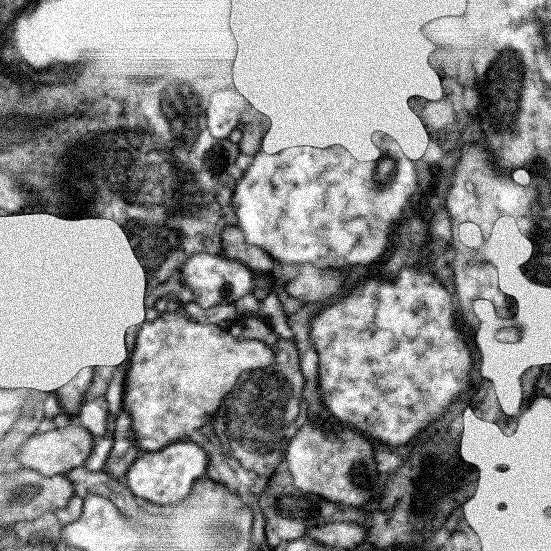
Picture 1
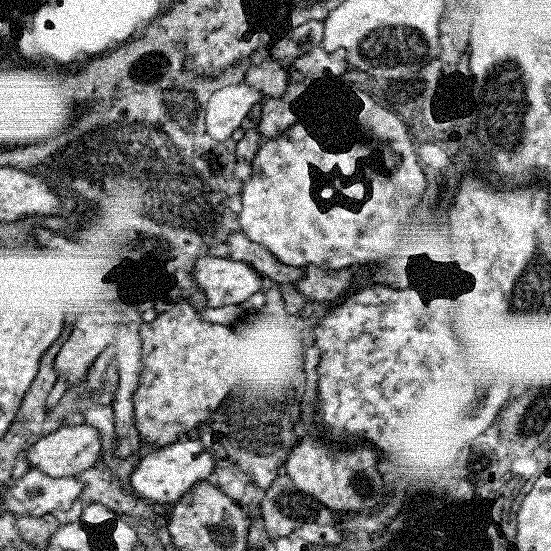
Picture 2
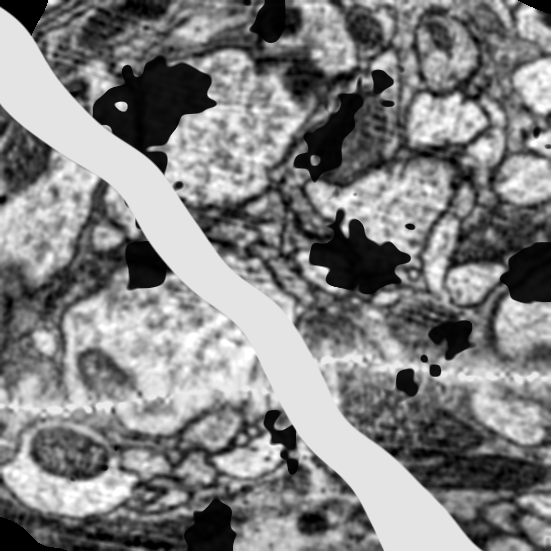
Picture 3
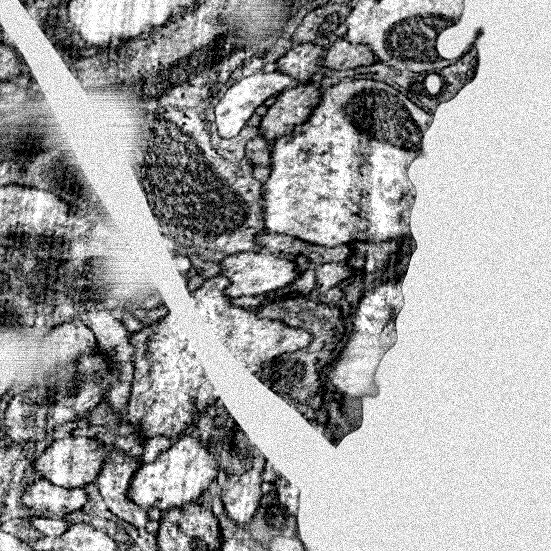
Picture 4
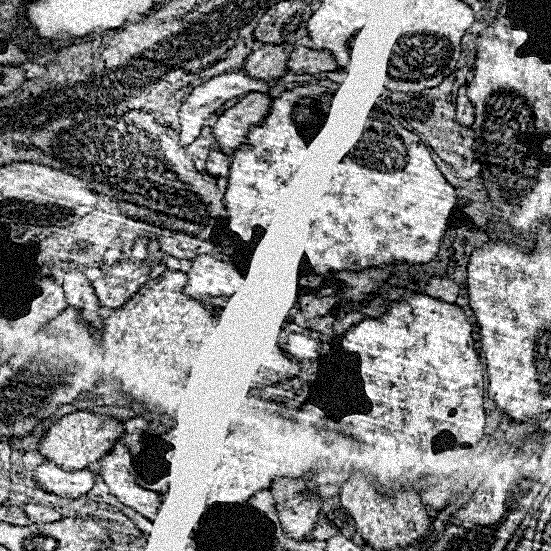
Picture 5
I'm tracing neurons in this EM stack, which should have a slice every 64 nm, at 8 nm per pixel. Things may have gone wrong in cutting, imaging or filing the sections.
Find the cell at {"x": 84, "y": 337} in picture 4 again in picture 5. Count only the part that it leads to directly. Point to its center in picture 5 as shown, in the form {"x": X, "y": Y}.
{"x": 46, "y": 301}

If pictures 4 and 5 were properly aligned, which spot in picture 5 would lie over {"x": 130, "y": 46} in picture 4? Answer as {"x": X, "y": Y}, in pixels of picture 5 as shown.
{"x": 88, "y": 45}

